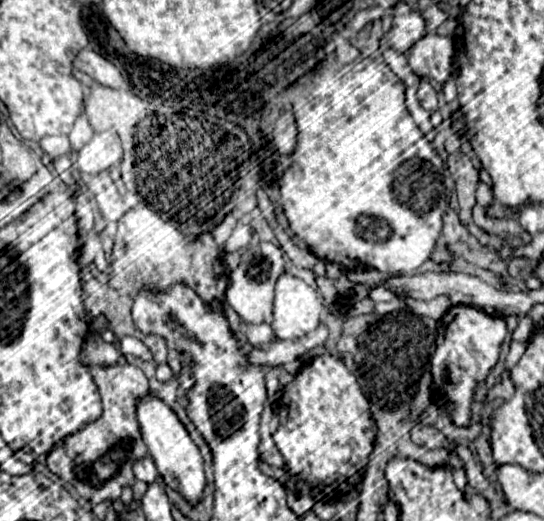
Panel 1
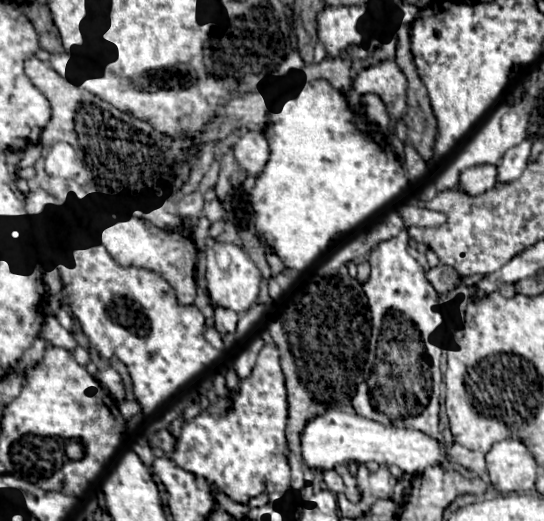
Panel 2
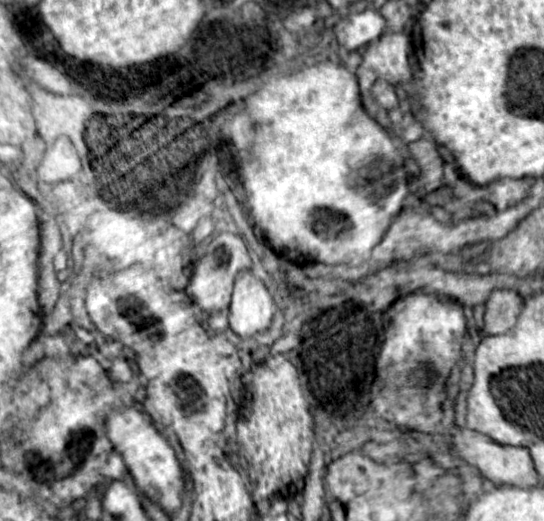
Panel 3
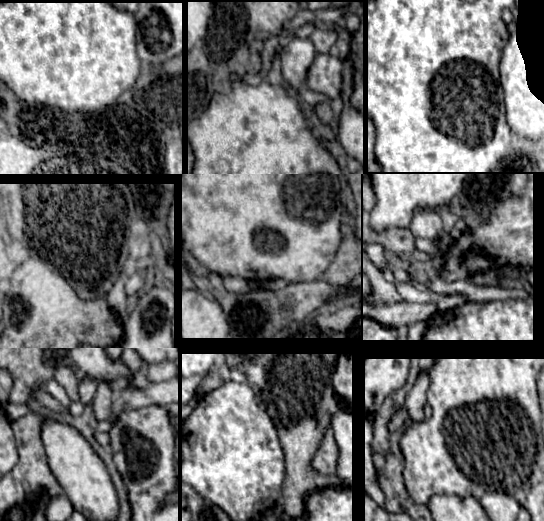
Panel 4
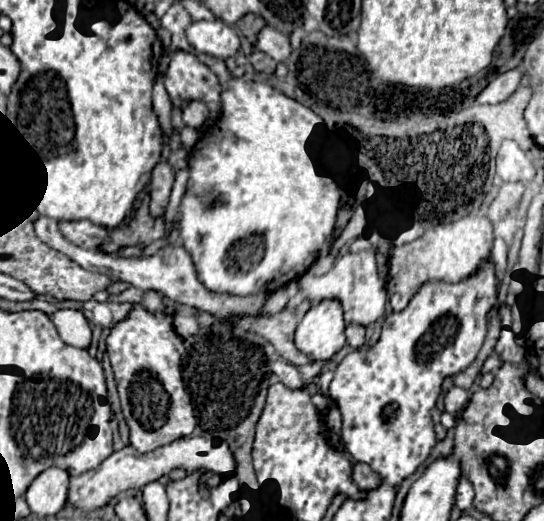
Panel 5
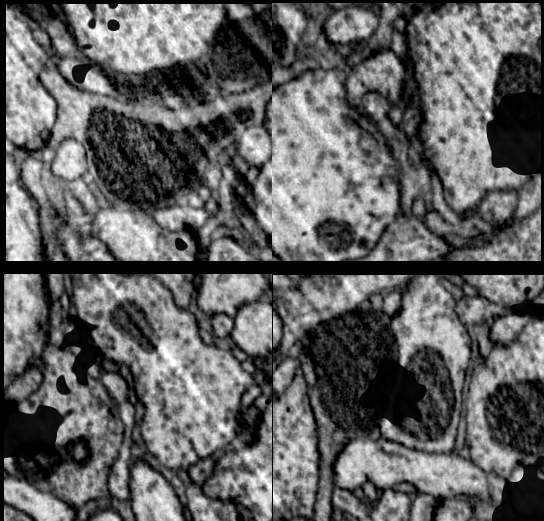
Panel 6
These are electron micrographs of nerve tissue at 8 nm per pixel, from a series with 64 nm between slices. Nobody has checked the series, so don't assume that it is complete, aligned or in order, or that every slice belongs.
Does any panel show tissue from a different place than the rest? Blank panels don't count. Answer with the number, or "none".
none

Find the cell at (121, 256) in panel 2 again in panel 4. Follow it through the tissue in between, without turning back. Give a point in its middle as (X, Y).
(42, 315)

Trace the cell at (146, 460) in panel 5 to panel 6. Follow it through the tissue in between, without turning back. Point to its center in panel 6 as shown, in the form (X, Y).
(384, 463)

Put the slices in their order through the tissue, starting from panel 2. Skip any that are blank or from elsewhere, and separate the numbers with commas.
2, 6, 5, 3, 1, 4

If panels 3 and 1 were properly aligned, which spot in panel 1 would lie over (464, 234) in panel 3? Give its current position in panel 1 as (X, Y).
(500, 253)

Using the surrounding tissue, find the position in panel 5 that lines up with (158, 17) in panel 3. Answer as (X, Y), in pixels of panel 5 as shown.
(399, 46)

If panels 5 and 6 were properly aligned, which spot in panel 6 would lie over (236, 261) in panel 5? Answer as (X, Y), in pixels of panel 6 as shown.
(339, 236)

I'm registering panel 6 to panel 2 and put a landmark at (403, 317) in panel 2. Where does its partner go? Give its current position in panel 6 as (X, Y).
(430, 347)

